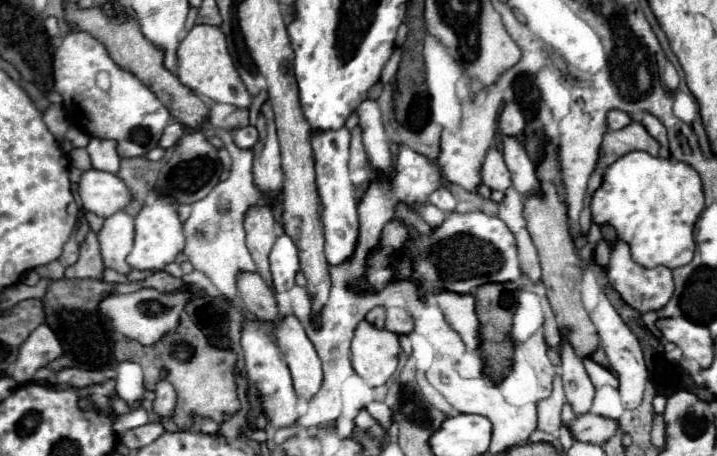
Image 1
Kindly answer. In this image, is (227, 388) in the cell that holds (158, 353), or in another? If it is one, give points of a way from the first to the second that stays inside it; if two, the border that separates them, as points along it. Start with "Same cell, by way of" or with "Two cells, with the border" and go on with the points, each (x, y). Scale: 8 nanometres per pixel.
Same cell, by way of (191, 368)

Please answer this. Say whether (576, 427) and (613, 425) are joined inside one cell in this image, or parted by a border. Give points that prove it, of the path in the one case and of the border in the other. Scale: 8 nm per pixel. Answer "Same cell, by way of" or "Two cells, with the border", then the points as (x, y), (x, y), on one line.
Same cell, by way of (595, 421)

